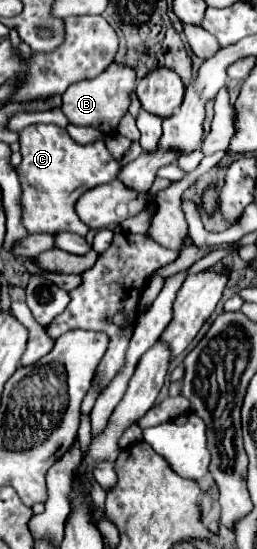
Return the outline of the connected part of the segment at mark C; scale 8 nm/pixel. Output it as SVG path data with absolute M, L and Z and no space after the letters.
M34 124L20 132L20 154L22 162L16 168L16 174L22 186L22 226L28 232L56 234L66 230L86 236L88 226L74 212L76 200L84 192L114 180L120 172L120 166L114 162L106 144L102 140L78 144L68 136L66 128L56 124Z

